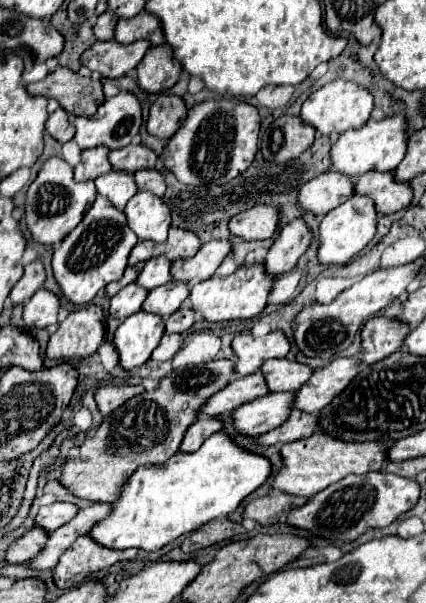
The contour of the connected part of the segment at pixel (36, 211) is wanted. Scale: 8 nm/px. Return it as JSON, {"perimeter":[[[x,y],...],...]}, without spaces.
{"perimeter":[[[56,156],[48,158],[26,194],[26,224],[28,230],[32,232],[32,238],[46,246],[58,244],[70,230],[78,226],[78,222],[86,212],[88,202],[92,204],[94,200],[96,200],[96,186],[92,180],[76,184],[74,170],[72,166],[68,166],[68,162]]]}

